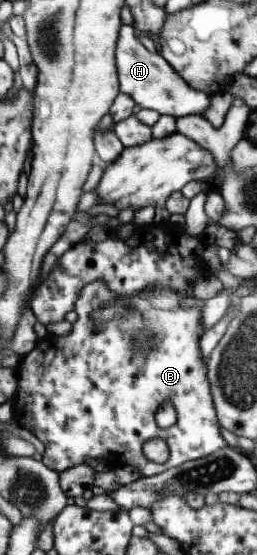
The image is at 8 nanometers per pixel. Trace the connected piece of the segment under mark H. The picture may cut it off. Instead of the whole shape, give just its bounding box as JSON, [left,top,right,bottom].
[116,25,211,115]

